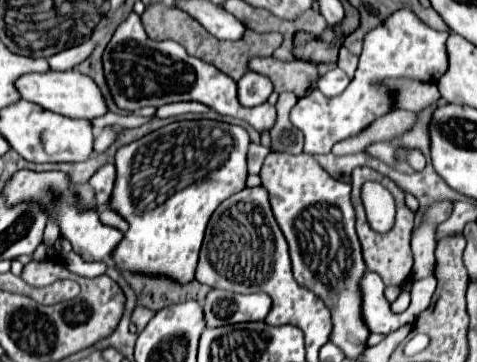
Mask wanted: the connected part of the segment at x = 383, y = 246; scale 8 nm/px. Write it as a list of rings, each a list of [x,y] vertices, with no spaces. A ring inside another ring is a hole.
[[[358,167],[358,169],[352,171],[352,203],[354,203],[354,209],[356,209],[356,225],[358,225],[356,233],[358,233],[360,243],[362,243],[362,255],[364,255],[368,271],[376,271],[382,277],[384,285],[398,285],[398,281],[406,281],[410,277],[410,269],[412,269],[412,253],[410,253],[412,211],[404,203],[404,191],[392,179],[388,179],[386,175],[378,173],[378,171],[370,169],[370,167]],[[366,181],[378,181],[378,183],[382,183],[394,195],[394,199],[396,199],[396,223],[390,229],[390,233],[376,233],[368,225],[368,219],[366,219],[366,213],[364,213],[364,205],[360,201],[360,187]]]

